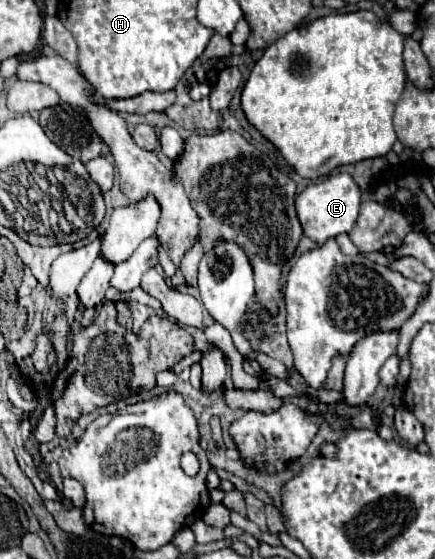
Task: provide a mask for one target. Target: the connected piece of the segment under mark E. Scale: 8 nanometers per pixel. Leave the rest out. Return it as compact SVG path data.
M336 173L324 179L322 183L308 185L296 197L296 211L302 223L304 235L310 237L318 245L326 243L330 237L348 233L358 219L358 209L360 209L360 189L348 173Z

